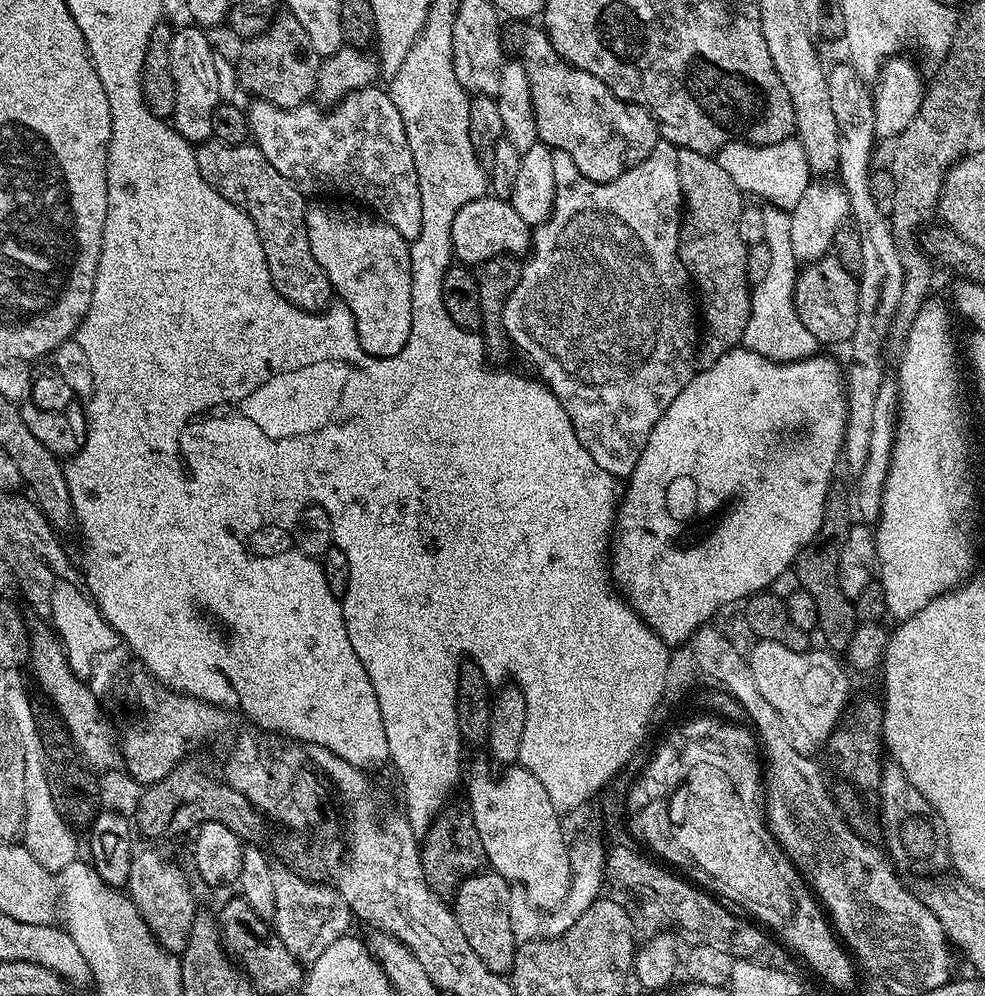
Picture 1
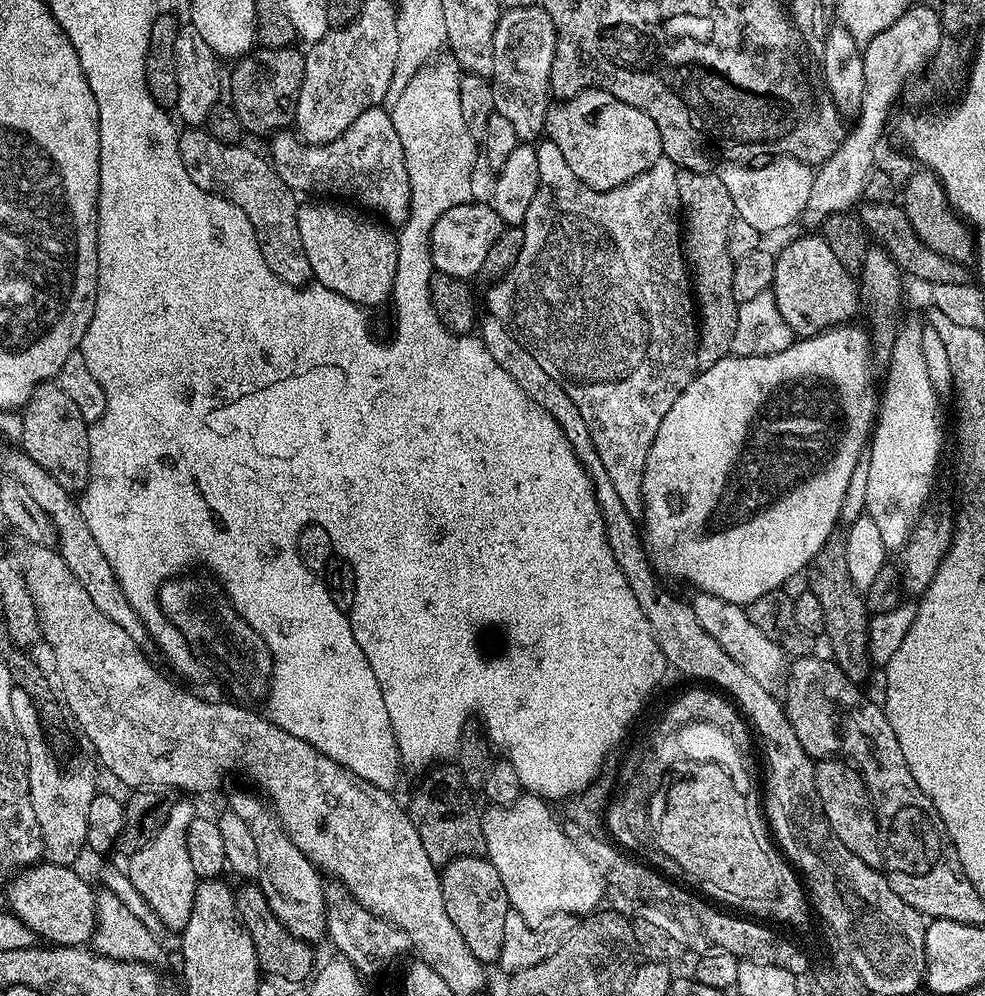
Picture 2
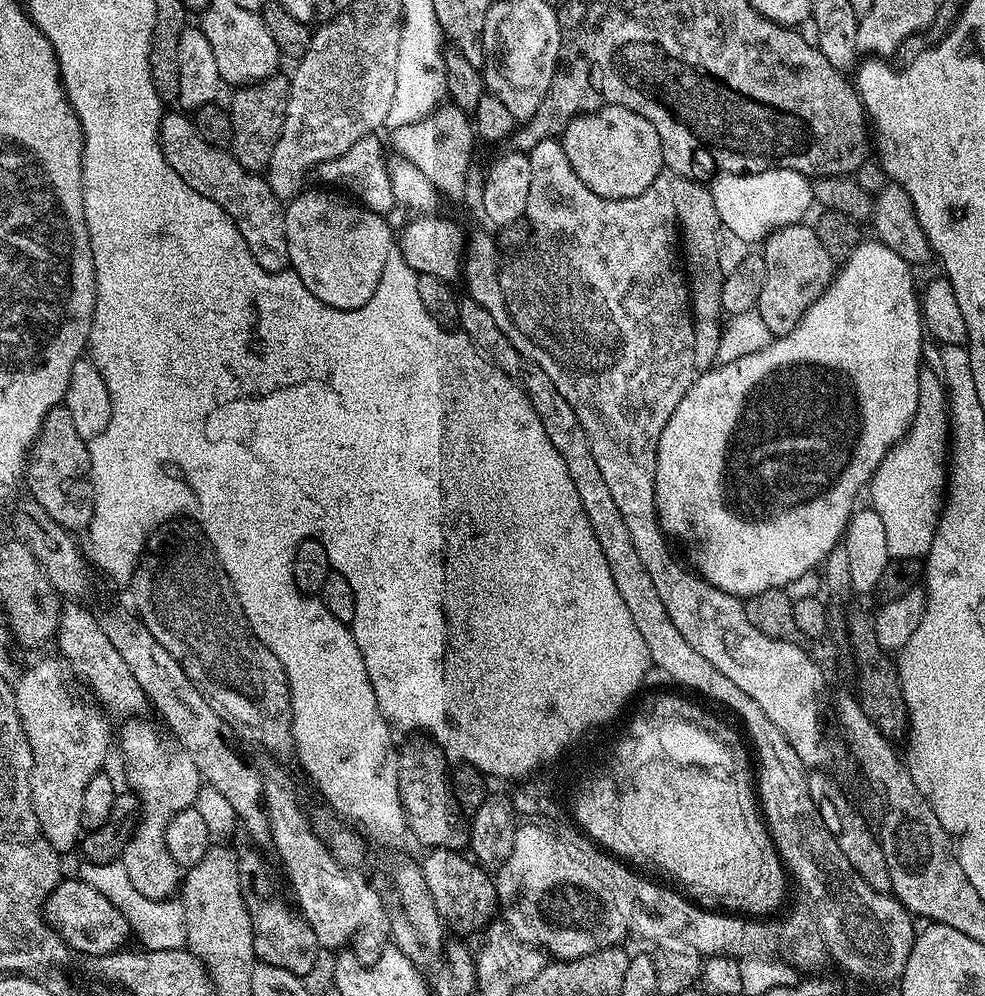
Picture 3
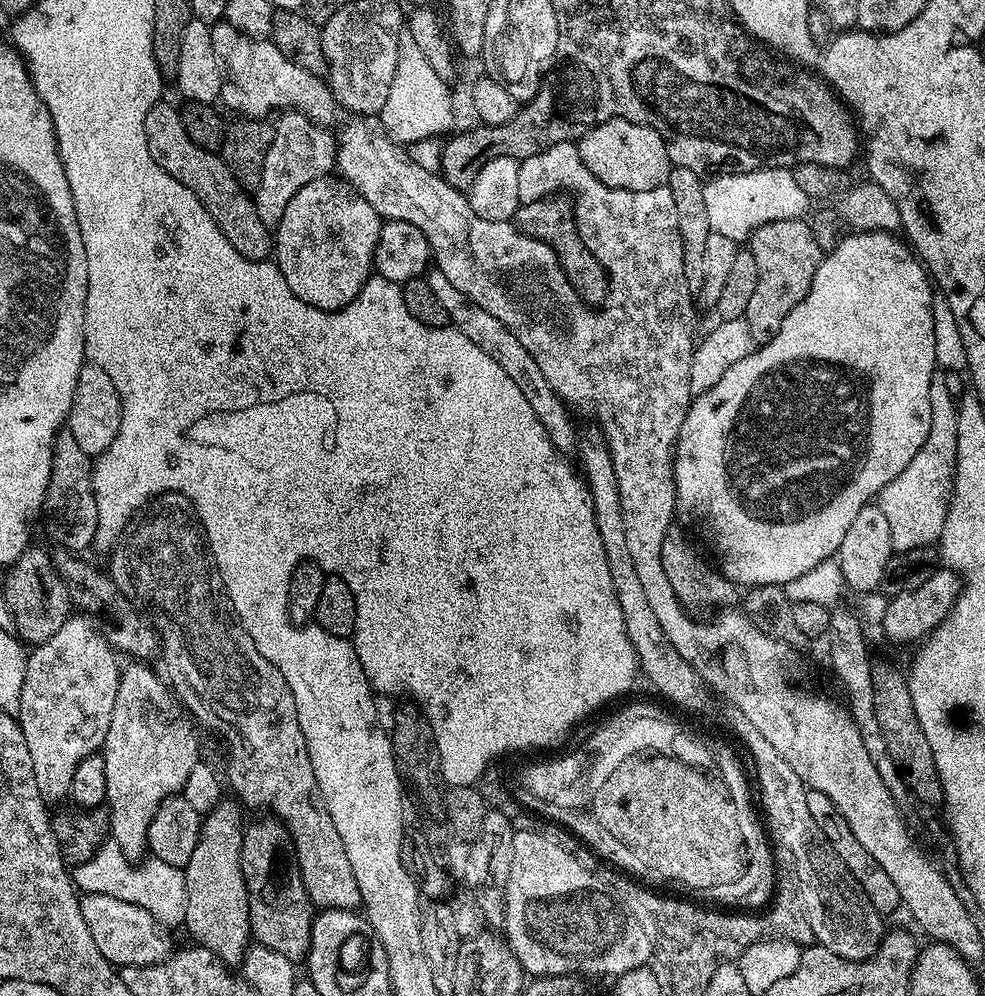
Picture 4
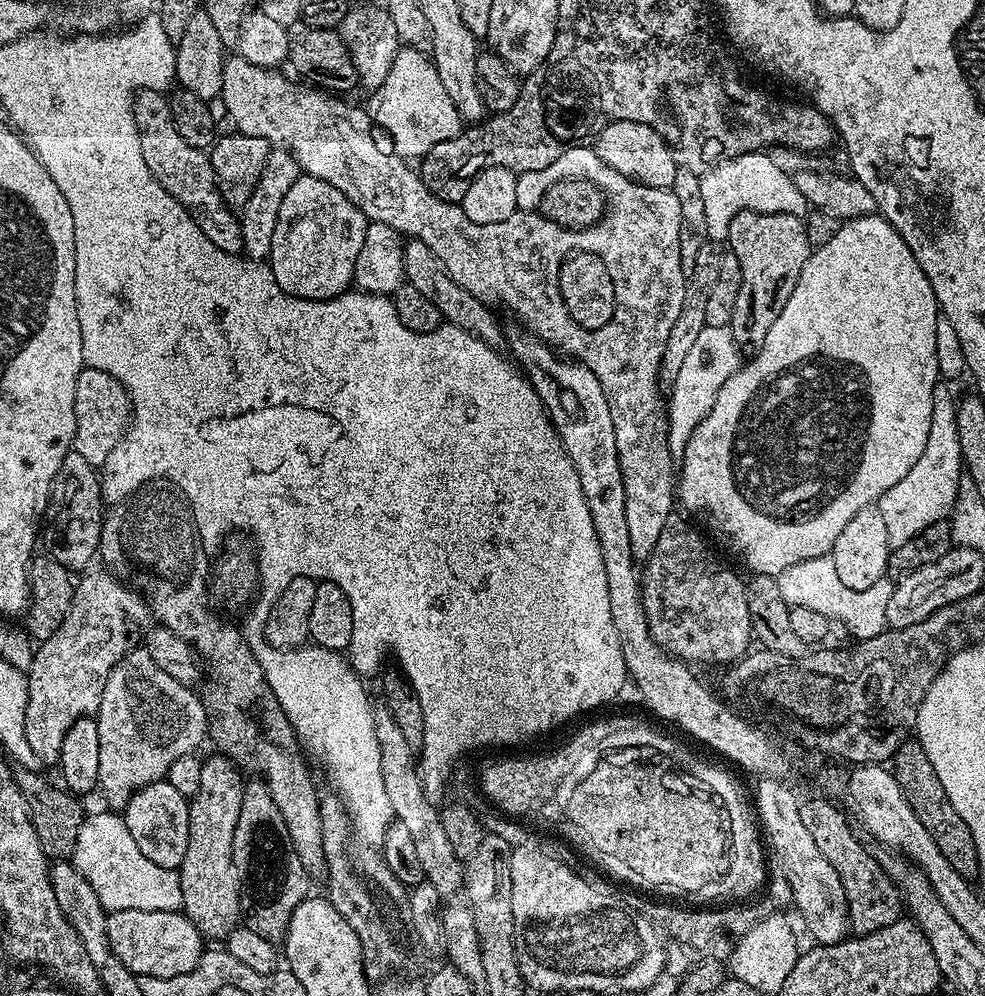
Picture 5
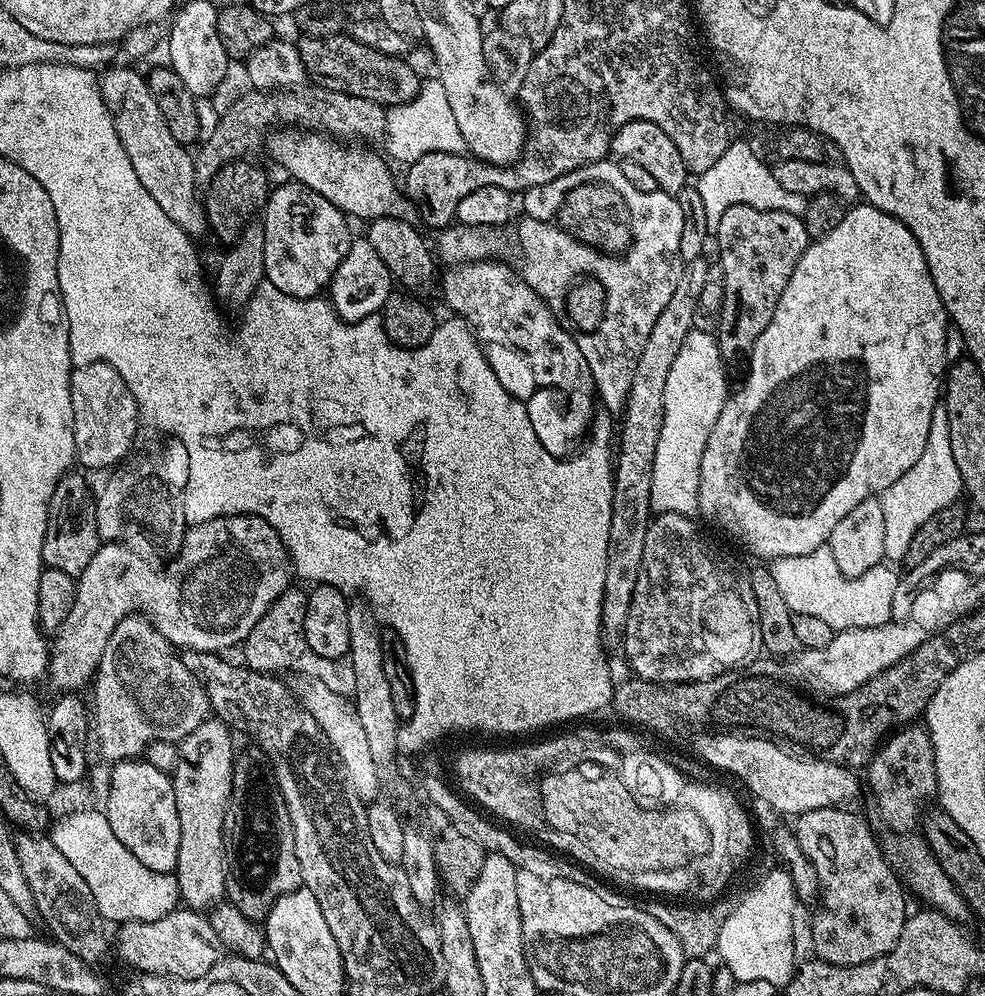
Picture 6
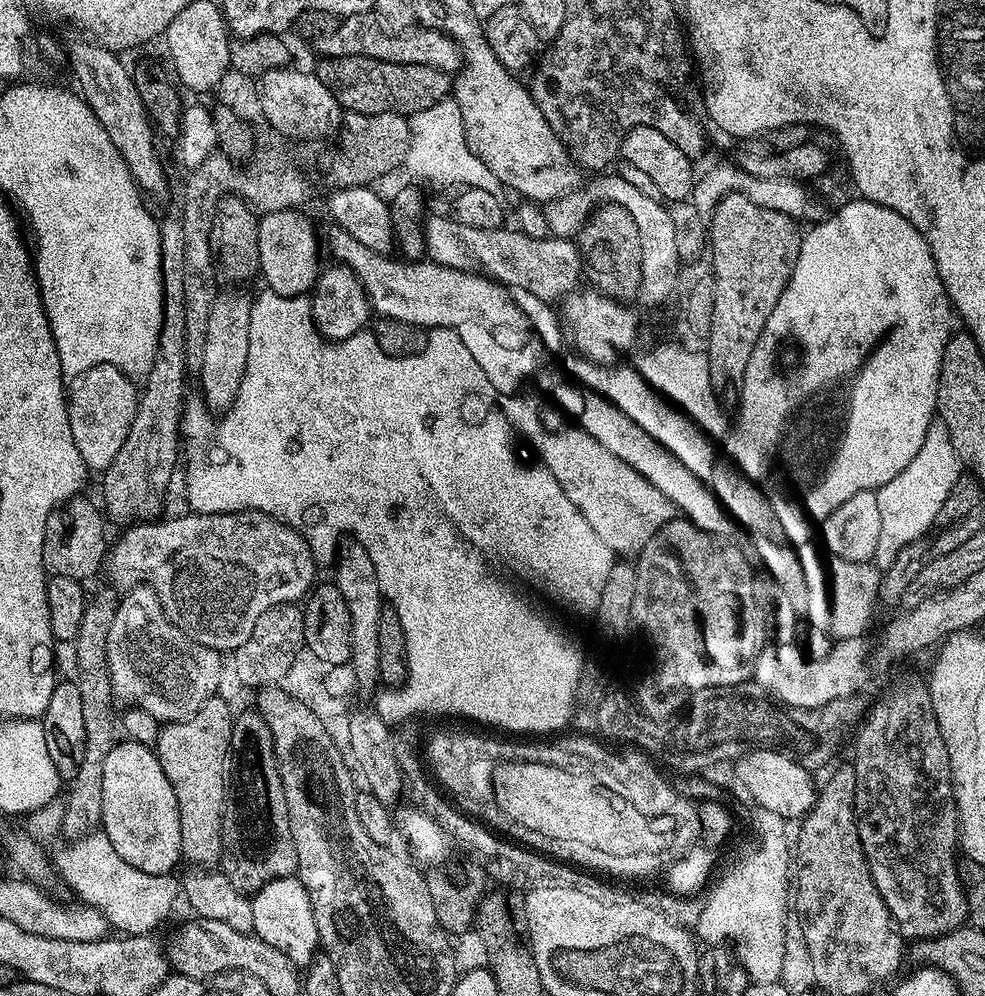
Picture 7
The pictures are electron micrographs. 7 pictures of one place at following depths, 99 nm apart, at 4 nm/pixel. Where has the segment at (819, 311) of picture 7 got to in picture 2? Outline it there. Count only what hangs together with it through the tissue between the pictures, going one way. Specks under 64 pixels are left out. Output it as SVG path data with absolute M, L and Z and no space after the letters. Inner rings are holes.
M856 326L828 328L825 332L819 332L817 336L797 339L786 350L769 356L734 356L730 354L726 358L714 362L714 366L697 371L696 377L690 382L690 386L686 386L686 390L682 390L682 394L678 394L678 402L674 402L674 406L670 406L666 418L662 418L662 426L658 426L658 434L654 434L654 442L650 446L650 454L646 458L646 474L643 475L642 482L642 494L644 495L642 543L644 551L648 553L649 562L661 577L663 577L662 575L677 576L678 579L693 584L693 589L696 592L704 592L707 596L717 596L726 602L746 606L750 602L754 602L754 598L762 598L762 594L780 590L783 583L786 582L786 578L789 578L790 575L803 573L809 562L814 558L814 554L818 554L818 550L822 550L824 543L837 531L842 502L846 498L846 485L850 482L851 468L865 455L878 413L878 388L872 385L872 360L868 357L868 336L862 329L852 327Z

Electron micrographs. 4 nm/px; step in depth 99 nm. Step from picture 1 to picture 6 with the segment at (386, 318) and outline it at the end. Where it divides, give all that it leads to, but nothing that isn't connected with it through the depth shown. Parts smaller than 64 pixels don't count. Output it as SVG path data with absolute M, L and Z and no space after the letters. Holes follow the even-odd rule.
M287 183L269 195L262 209L266 242L264 275L267 283L278 286L278 290L292 299L310 300L319 297L332 283L334 270L338 270L342 258L348 253L349 221L326 198L308 191L302 184Z

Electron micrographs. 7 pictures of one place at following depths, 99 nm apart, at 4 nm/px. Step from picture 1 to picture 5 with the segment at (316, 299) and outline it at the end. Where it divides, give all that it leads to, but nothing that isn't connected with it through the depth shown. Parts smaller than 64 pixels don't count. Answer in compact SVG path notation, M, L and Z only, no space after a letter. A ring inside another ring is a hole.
M149 88L136 93L132 102L134 122L140 131L142 158L150 166L150 174L158 178L161 186L173 196L179 204L188 209L188 213L198 222L202 234L218 246L218 250L239 253L244 247L239 215L224 203L220 185L216 183L216 172L212 168L212 158L207 151L190 146L178 134L172 121L169 97L164 92L155 92Z

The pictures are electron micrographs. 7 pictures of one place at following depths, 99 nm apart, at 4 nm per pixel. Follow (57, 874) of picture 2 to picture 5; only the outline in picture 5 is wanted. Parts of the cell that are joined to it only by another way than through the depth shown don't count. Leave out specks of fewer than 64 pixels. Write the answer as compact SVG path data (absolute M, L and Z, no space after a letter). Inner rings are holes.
M118 910L108 912L106 934L110 950L135 974L136 977L178 978L178 974L190 974L198 966L200 957L206 951L205 937L190 922L183 911L163 912L162 910Z

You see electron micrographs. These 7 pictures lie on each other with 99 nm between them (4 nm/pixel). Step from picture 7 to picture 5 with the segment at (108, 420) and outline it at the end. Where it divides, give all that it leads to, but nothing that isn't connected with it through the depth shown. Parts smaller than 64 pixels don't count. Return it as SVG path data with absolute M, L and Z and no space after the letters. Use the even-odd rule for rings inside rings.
M87 366L78 374L78 382L74 386L74 438L72 447L86 462L97 466L110 458L110 450L118 446L118 442L128 433L132 422L132 403L118 378L106 374L106 370Z

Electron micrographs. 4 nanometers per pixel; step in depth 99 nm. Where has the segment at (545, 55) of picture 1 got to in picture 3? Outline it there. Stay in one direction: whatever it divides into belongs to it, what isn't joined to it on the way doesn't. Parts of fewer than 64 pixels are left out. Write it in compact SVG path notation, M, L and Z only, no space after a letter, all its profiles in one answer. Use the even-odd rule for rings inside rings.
M607 104L596 112L575 116L559 137L574 166L574 174L603 200L625 200L642 194L665 171L664 151L658 130L642 114L617 104Z

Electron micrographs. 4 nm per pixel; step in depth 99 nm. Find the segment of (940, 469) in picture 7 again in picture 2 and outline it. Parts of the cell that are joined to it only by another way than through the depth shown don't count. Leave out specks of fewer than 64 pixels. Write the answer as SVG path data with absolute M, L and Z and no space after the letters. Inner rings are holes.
M905 279L900 285L903 303L908 304L909 312L904 321L896 328L896 337L892 340L892 353L888 356L888 382L882 386L882 403L879 405L876 422L866 449L866 459L870 462L870 474L866 485L867 516L874 518L878 531L882 533L882 542L889 553L896 554L903 549L912 536L912 532L925 515L924 506L932 492L932 483L936 480L936 467L940 464L940 451L944 448L944 420L940 417L941 393L930 382L930 373L926 371L926 358L922 355L922 334L926 327L928 309L933 307L932 287L918 279Z

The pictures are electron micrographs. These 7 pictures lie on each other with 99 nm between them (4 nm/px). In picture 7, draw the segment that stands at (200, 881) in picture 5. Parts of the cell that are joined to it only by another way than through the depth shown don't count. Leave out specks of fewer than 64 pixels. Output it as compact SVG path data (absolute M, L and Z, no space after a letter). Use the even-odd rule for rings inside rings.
M213 694L208 697L206 702L193 714L187 716L185 720L173 720L165 723L160 729L158 738L154 745L154 751L166 778L170 778L170 786L174 786L174 798L178 798L178 822L182 826L182 850L181 857L185 861L189 860L192 866L200 870L212 870L219 865L220 855L222 854L222 814L224 813L224 790L226 787L226 773L230 767L230 745L232 742L232 721L234 719L234 708L231 708L226 701L220 697L220 694Z

